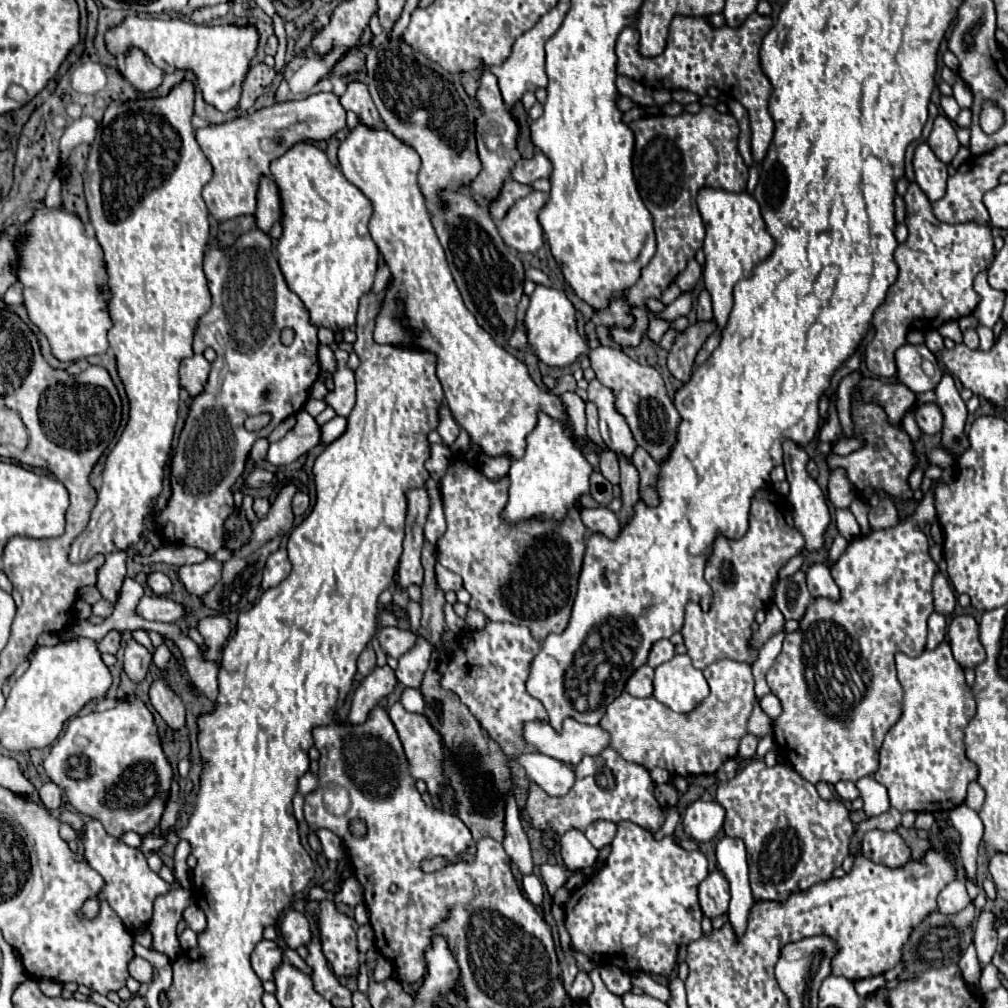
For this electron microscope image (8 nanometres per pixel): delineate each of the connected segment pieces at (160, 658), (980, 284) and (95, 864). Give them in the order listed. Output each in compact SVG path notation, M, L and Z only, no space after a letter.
M162 643L156 653L154 653L154 663L160 667L162 673L166 673L166 667L168 667L168 661L170 661L170 649L166 643Z
M986 271L978 273L978 277L974 279L974 289L980 295L980 303L978 303L976 311L974 311L974 315L978 317L980 325L994 327L1000 321L1000 317L1002 317L1006 293L1004 291L996 291L996 289L992 289L988 285Z
M90 819L82 829L82 843L84 843L84 861L102 875L104 879L104 887L100 891L100 897L106 899L110 903L110 907L116 911L116 915L122 919L124 927L136 935L138 931L146 929L148 921L152 919L152 903L158 895L164 895L172 889L172 885L168 885L164 879L160 879L158 873L154 873L148 863L146 857L140 849L128 847L124 841L108 835L104 831L104 827L100 825L100 821Z

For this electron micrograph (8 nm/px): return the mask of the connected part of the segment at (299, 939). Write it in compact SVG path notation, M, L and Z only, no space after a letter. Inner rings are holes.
M288 911L282 917L280 931L282 931L282 937L290 949L298 949L300 945L306 945L312 939L310 921L300 911Z

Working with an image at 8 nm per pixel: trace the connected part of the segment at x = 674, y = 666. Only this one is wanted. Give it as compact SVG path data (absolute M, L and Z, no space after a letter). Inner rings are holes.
M674 655L656 667L654 697L676 713L688 713L708 697L710 687L688 655Z

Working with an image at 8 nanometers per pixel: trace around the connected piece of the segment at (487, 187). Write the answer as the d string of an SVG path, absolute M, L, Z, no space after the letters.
M484 67L480 69L482 77L480 77L480 89L478 89L478 101L480 101L480 117L476 119L476 137L478 137L478 145L484 143L486 151L482 151L480 147L480 161L482 161L482 171L480 175L474 179L474 183L470 185L470 191L476 191L480 197L484 197L486 201L492 201L498 197L500 185L504 183L504 179L510 175L510 169L514 167L512 161L512 151L516 149L516 137L518 137L518 127L512 119L512 115L506 111L504 101L500 97L500 89L496 85L496 77Z

